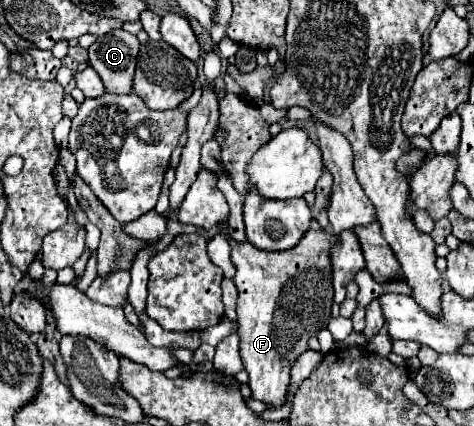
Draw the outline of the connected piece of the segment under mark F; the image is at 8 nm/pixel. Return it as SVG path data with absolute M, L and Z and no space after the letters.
M309 229L297 247L279 253L261 251L247 241L235 243L229 239L231 259L237 267L233 281L239 289L237 333L241 337L241 359L249 373L253 399L271 403L271 407L285 403L293 363L307 351L307 341L327 327L333 305L333 269L329 251L335 243L337 235L321 229Z

